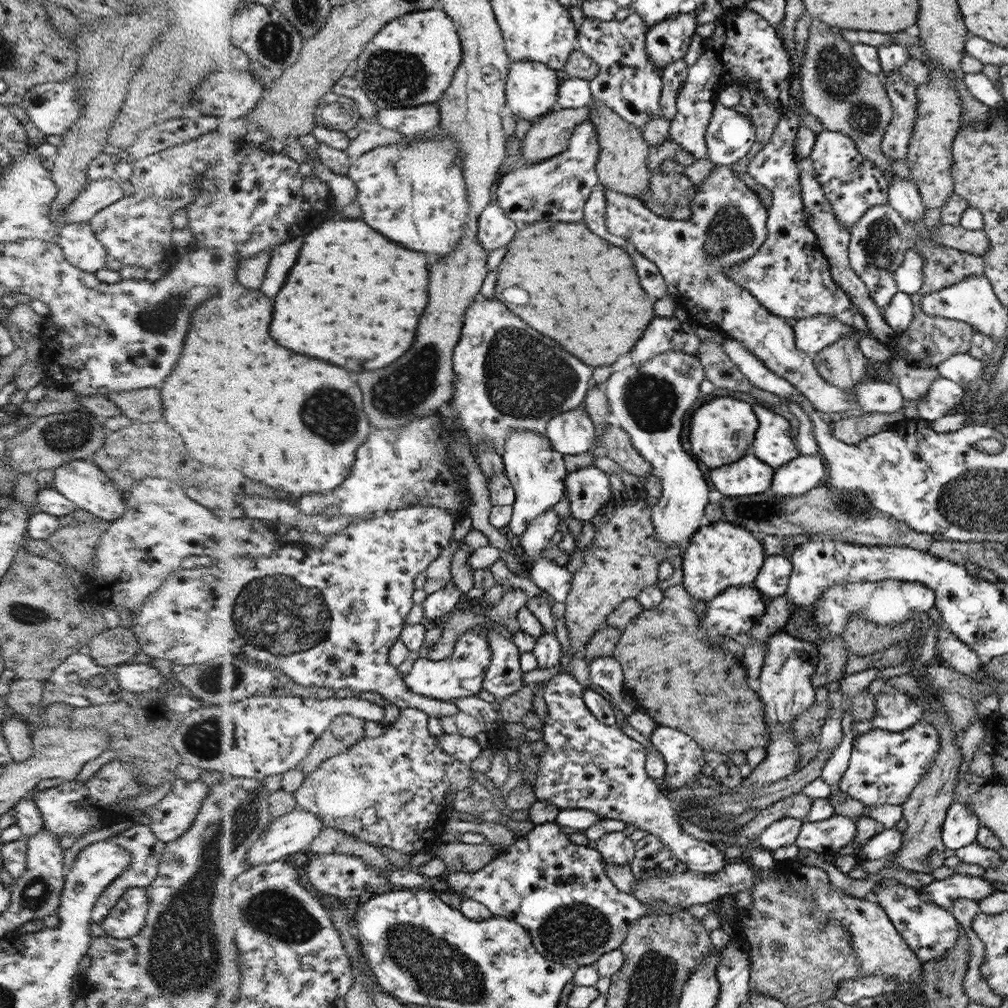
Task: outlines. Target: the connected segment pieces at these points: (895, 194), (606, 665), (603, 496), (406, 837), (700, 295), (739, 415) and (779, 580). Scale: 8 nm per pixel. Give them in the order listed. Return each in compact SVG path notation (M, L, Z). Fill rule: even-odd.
M893 175L889 182L889 204L897 209L907 222L918 222L926 210L915 182L902 180L897 175Z
M613 655L596 656L589 663L589 667L592 685L604 688L618 703L618 707L624 715L630 716L634 712L634 707L625 702L621 694L625 688L625 677L620 662Z
M593 464L570 472L565 479L565 494L570 499L571 516L584 522L592 520L612 496L608 474Z
M417 708L401 709L396 723L385 729L382 735L364 737L310 774L303 788L295 794L300 807L318 816L327 828L348 832L375 847L390 847L412 855L424 852L442 829L446 798L467 790L475 782L470 764L458 760L438 745L438 738L430 730L430 722L429 712Z
M716 165L716 169L710 171L706 181L702 181L698 187L698 196L688 206L692 215L686 220L666 219L650 212L640 199L614 192L613 189L603 188L602 191L606 195L605 224L610 226L610 234L626 238L639 253L656 264L664 277L670 296L678 306L683 306L688 311L693 325L714 330L746 346L768 370L790 382L800 394L808 398L816 411L828 414L829 417L894 413L908 408L901 391L888 373L886 379L878 376L866 377L854 391L848 393L830 385L817 372L812 355L797 348L796 334L793 333L791 323L780 316L774 316L760 304L757 297L729 278L729 270L734 263L750 259L764 246L768 238L769 218L769 209L762 203L761 197L745 181L738 179L737 173L730 165Z
M713 398L702 404L691 418L689 443L692 452L702 464L710 469L724 467L724 464L736 462L746 456L746 450L752 446L760 421L753 405L736 398Z
M767 554L765 564L753 584L759 592L770 598L784 596L789 589L792 561L782 554Z

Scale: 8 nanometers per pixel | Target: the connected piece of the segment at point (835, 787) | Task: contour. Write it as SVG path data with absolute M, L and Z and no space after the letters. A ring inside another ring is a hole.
M846 708L841 720L843 738L820 772L819 778L832 788L832 794L839 791L839 781L849 765L852 742L855 738L852 733L855 725L853 721L854 717L850 714L850 708Z

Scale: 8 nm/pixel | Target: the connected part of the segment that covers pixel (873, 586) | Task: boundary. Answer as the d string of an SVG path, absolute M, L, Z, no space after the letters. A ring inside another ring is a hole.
M878 580L878 582L847 582L846 585L837 585L830 588L818 598L814 615L816 621L822 623L832 638L844 635L849 626L850 618L861 616L882 627L897 626L898 623L913 620L917 612L928 612L936 606L936 594L928 585L918 581Z

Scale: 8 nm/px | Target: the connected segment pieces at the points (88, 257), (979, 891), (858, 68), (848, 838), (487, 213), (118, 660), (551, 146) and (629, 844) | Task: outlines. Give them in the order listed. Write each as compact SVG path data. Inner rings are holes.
M68 223L59 228L56 242L66 260L84 272L95 273L106 266L108 251L96 238L90 223Z
M958 873L942 880L934 880L926 886L922 886L920 890L922 892L922 896L924 896L929 901L932 901L932 904L949 909L952 908L954 899L961 899L962 897L964 897L981 901L984 900L984 898L988 898L988 896L994 893L997 893L999 896L1001 896L1001 893L996 891L993 882L984 880L983 877Z
M814 22L808 26L808 31L810 34L798 76L804 108L818 118L826 130L852 137L857 148L879 169L892 171L892 160L885 155L881 142L892 122L893 106L881 77L856 62L852 45L840 38L840 34L834 34L830 28L814 26Z
M835 814L820 822L804 822L796 846L816 853L837 854L842 847L854 842L856 836L857 827L853 818Z
M498 203L490 204L482 211L478 223L478 236L486 251L492 252L508 245L514 234L516 234L515 222L504 214Z
M120 625L115 628L107 627L94 635L85 648L96 664L108 665L111 668L119 664L131 663L140 650L142 648L133 630Z
M586 107L576 109L560 108L542 115L540 119L534 120L528 134L523 138L522 152L516 155L517 159L523 164L536 164L564 152L569 147L569 140L572 138L574 130L576 130L578 124L589 117L591 110Z
M623 832L603 834L593 846L602 857L606 856L607 864L625 866L630 864L635 856L635 842Z

